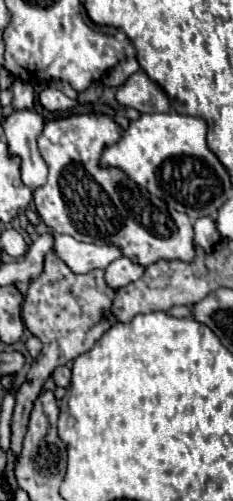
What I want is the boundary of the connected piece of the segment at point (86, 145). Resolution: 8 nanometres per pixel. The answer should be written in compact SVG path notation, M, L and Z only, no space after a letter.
M86 113L46 121L38 149L48 165L48 181L34 191L36 211L54 233L66 233L84 243L120 245L126 257L144 267L160 259L192 261L192 223L188 215L168 207L156 195L148 195L118 167L100 165L104 147L118 143L120 137L122 127L108 115Z

